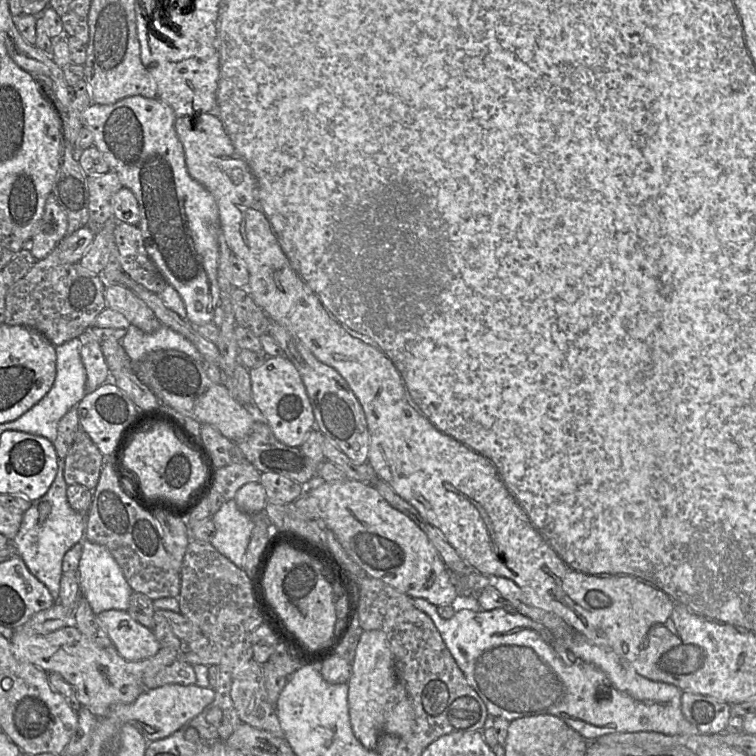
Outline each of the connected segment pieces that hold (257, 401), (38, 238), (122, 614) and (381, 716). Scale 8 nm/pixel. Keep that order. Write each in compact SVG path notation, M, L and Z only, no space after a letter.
M286 356L268 358L259 367L250 369L254 405L271 428L275 437L285 445L300 447L315 427L313 408L301 375Z
M50 195L46 201L44 215L29 241L27 250L39 261L47 257L67 235L67 216L55 196Z
M103 611L97 614L97 620L117 652L127 661L141 661L151 658L161 648L152 629L136 622L126 611Z
M379 630L363 631L351 662L351 676L348 685L348 707L350 723L356 738L369 750L375 750L379 737L384 734L405 736L414 728L414 712L406 688L399 677L387 636Z

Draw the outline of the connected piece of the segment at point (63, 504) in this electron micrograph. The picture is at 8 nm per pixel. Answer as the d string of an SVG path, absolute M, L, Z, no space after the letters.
M57 456L57 473L50 489L50 495L33 501L29 509L23 513L23 519L17 534L11 539L11 545L26 564L29 571L42 582L56 600L62 576L62 561L68 550L85 538L86 514L74 511L66 496L68 485L64 475L65 458Z

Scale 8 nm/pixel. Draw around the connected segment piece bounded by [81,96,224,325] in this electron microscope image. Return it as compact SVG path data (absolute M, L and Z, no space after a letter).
M131 96L111 105L93 103L84 110L81 120L83 127L93 134L93 147L101 152L123 187L135 195L140 208L137 226L141 230L145 249L166 283L181 296L186 307L186 319L193 325L213 323L219 298L217 272L220 245L224 240L219 209L213 195L188 172L184 149L175 130L173 109L158 98Z

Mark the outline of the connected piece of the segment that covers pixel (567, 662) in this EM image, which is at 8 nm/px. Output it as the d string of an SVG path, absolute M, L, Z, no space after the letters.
M414 598L413 604L432 619L468 684L484 702L490 717L502 717L512 721L541 714L553 715L562 719L588 741L621 732L654 731L666 735L700 733L682 713L682 690L674 685L641 676L617 654L576 632L569 643L563 643L543 624L514 612L509 607L494 610L464 608L459 609L452 618L443 619L426 599Z

